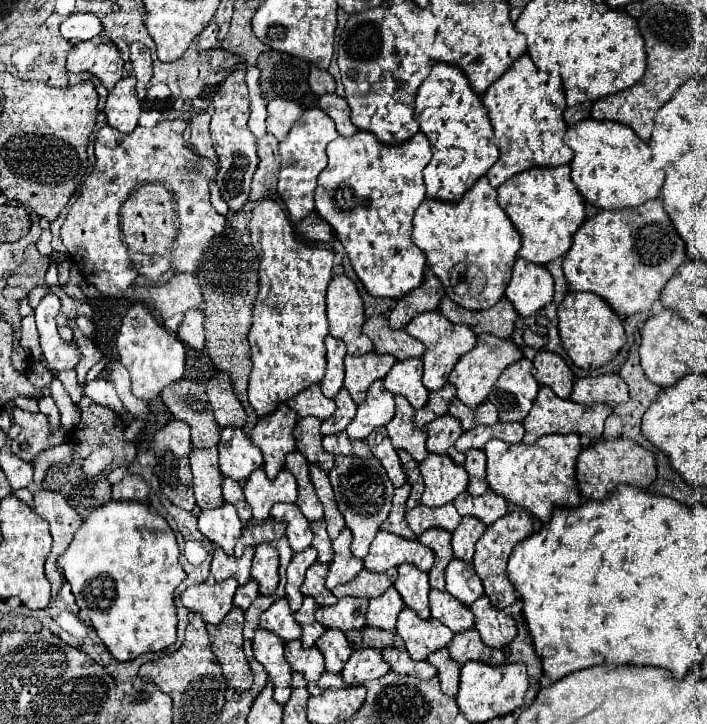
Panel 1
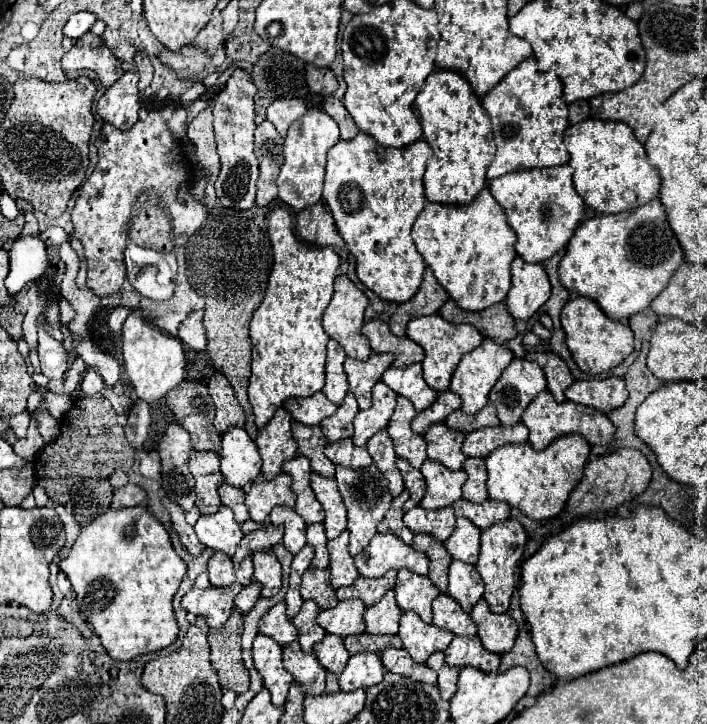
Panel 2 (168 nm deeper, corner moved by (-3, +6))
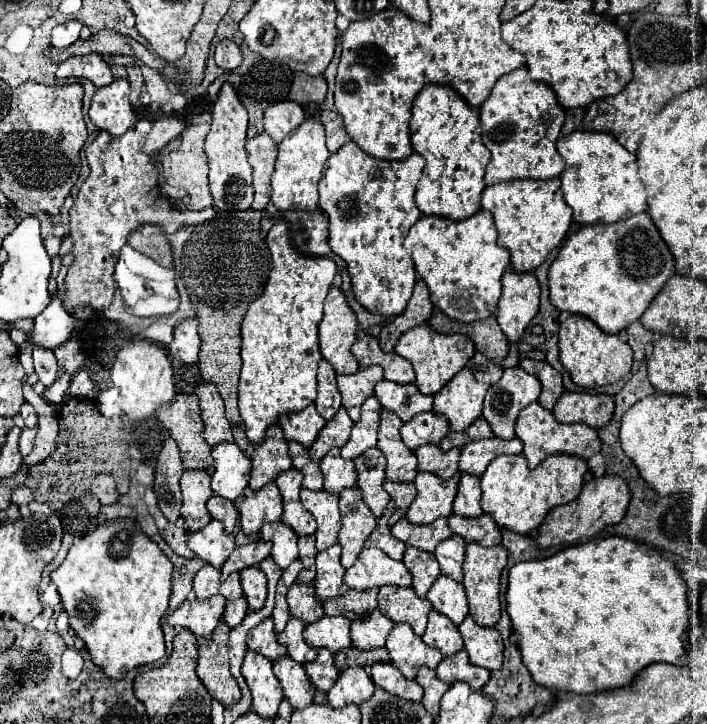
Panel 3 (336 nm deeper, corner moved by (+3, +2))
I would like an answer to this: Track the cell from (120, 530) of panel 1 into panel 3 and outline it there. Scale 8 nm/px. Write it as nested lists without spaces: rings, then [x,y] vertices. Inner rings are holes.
[[[116,518],[100,524],[94,532],[76,540],[68,550],[66,560],[50,574],[50,580],[58,586],[62,606],[70,616],[70,628],[84,640],[92,662],[100,666],[106,676],[120,680],[128,670],[156,662],[166,654],[160,618],[168,610],[172,572],[174,564],[164,556],[158,544],[142,532],[134,518]]]

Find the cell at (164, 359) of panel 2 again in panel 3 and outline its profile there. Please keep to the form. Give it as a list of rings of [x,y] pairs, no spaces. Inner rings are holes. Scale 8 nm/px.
[[[140,338],[128,340],[118,350],[116,362],[110,370],[110,382],[120,388],[120,398],[122,398],[120,408],[132,422],[148,418],[150,414],[154,414],[154,410],[160,404],[170,402],[176,396],[174,368],[172,368],[172,362],[168,358],[168,352],[154,342],[140,340]]]

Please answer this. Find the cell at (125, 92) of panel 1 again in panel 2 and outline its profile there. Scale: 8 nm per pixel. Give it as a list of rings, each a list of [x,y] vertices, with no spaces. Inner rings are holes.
[[[126,72],[116,80],[96,104],[100,118],[120,130],[130,130],[138,122],[140,96],[138,96],[136,72]]]

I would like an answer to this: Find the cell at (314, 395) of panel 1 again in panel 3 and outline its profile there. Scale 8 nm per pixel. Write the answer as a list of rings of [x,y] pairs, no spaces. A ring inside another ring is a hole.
[[[310,404],[308,408],[304,408],[300,412],[282,414],[278,424],[280,424],[286,440],[298,440],[300,444],[310,446],[316,440],[318,430],[324,428],[326,420],[318,414],[316,406]]]

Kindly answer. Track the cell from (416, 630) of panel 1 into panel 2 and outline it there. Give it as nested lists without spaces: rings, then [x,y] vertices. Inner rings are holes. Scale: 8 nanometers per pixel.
[[[414,612],[402,614],[398,636],[404,648],[408,650],[408,654],[412,656],[412,660],[418,664],[424,664],[430,658],[430,654],[438,650],[446,650],[454,638],[448,630],[422,622],[420,616],[416,616]]]

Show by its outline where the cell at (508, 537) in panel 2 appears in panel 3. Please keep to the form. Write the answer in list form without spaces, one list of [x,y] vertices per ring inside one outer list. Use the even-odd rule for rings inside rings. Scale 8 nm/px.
[[[470,542],[466,548],[466,560],[464,560],[464,588],[468,594],[470,614],[480,626],[494,626],[500,620],[500,576],[508,562],[508,550],[498,544],[484,548],[482,544]]]

